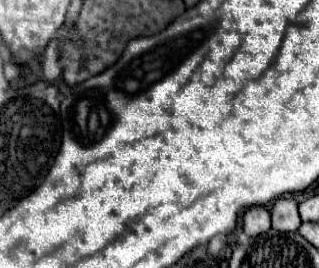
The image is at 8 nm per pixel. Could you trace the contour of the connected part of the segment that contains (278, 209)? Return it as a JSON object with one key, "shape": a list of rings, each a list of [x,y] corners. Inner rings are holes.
{"shape":[[[277,199],[271,209],[271,221],[273,221],[273,229],[277,231],[297,231],[301,225],[297,201]]]}

